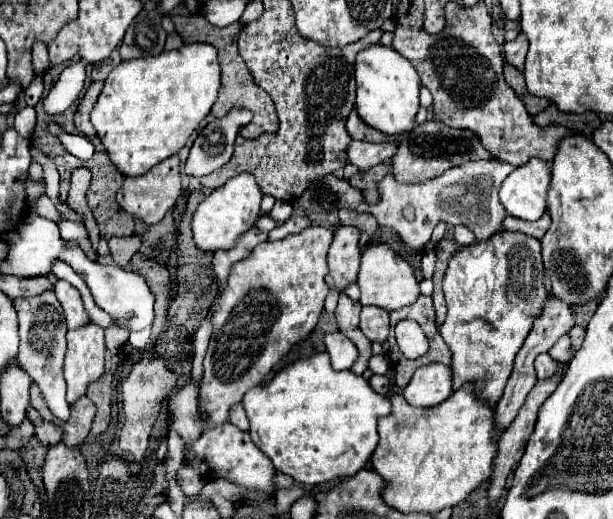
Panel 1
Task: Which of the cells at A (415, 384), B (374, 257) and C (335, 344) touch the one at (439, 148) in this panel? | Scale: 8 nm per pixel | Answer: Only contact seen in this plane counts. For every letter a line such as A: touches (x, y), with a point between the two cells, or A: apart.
A: apart
B: apart
C: apart

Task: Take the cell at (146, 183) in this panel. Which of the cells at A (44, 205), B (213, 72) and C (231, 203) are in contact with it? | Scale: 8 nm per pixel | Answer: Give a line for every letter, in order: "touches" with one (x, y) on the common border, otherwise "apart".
A: apart
B: touches (151, 168)
C: apart

